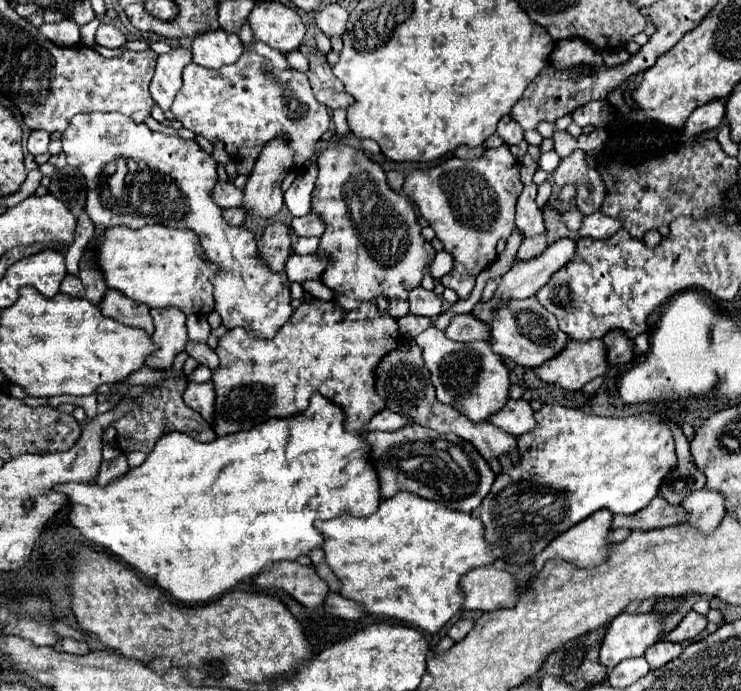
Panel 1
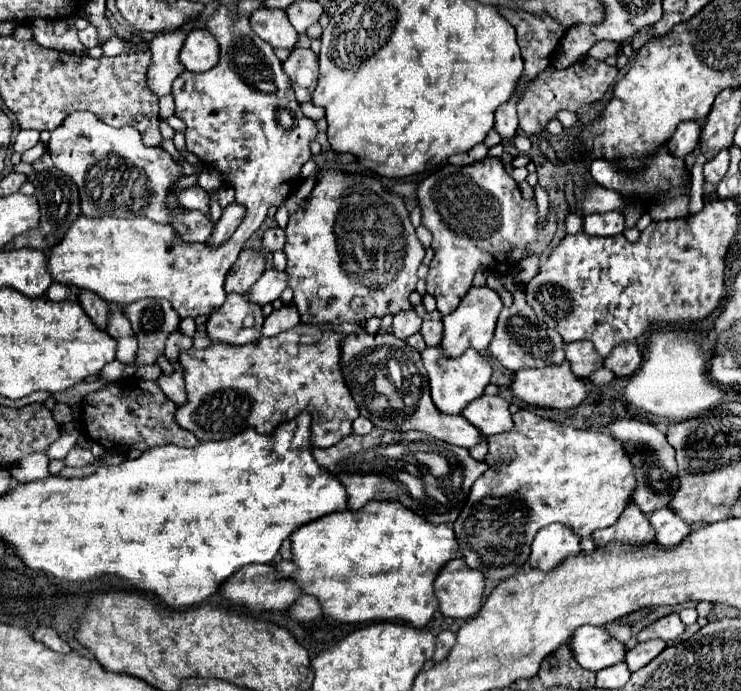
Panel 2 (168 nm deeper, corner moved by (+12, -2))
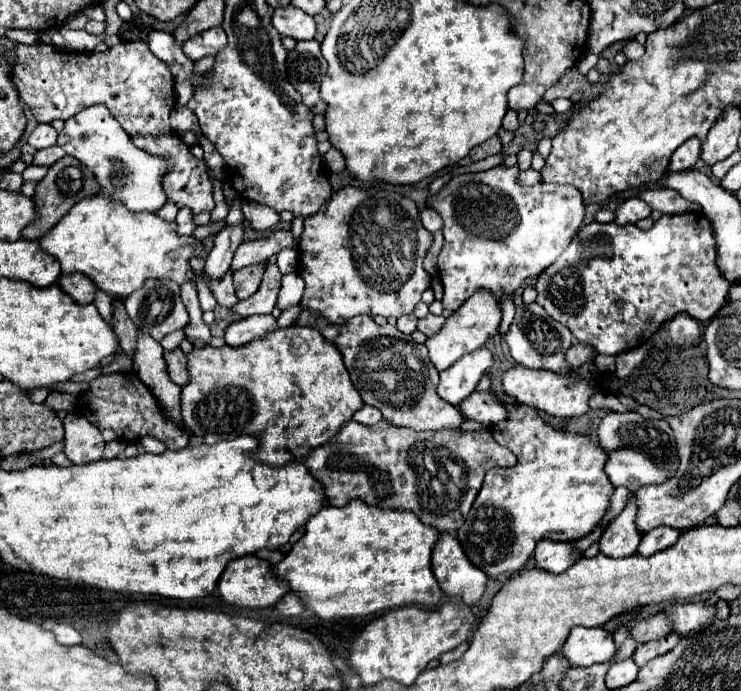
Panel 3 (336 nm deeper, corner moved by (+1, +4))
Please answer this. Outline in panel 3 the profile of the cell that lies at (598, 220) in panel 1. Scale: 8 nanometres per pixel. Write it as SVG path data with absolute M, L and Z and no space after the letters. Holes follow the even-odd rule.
M629 198L627 202L623 202L617 210L615 210L615 222L619 226L625 226L625 224L635 224L639 222L641 218L647 218L651 214L651 208L639 200L639 198Z

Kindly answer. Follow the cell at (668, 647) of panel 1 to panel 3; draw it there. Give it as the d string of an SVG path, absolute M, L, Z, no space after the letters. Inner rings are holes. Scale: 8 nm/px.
M669 634L669 636L663 636L663 638L659 638L659 640L645 642L645 644L641 644L641 646L635 650L633 660L635 660L635 664L641 668L641 666L645 666L649 660L653 660L653 658L669 652L671 648L675 648L679 640L681 640L679 634Z

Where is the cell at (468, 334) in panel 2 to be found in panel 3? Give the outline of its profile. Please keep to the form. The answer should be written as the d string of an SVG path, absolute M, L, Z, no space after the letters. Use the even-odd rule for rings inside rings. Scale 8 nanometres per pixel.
M477 290L473 296L469 296L459 310L455 310L443 324L443 328L439 330L439 334L431 336L427 340L427 348L429 348L429 358L435 364L435 368L441 372L445 368L449 368L453 362L457 362L463 354L469 354L477 348L481 348L489 338L493 338L495 334L499 334L499 326L501 326L501 306L499 306L499 298L491 292L491 290Z

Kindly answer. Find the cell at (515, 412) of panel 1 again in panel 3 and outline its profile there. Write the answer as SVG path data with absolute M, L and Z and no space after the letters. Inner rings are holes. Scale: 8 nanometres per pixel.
M475 392L475 394L471 394L459 410L469 420L481 422L487 428L507 420L507 416L509 416L509 410L507 410L505 402L499 400L493 392Z

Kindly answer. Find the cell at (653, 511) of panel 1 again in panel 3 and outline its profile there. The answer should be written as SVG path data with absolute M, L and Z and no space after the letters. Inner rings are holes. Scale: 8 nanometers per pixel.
M631 500L625 510L613 518L599 538L601 552L611 558L625 558L637 552L643 534L637 530L637 502Z

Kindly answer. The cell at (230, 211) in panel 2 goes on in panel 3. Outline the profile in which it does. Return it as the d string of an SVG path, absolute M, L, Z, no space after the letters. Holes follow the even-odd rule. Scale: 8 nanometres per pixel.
M237 224L237 226L225 226L221 232L215 234L213 250L205 260L207 274L211 274L213 278L219 278L229 270L233 254L243 242L243 234L245 234L243 230L245 230L243 224Z

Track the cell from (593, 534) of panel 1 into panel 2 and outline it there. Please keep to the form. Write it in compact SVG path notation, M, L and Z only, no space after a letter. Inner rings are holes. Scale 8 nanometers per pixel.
M550 524L536 534L528 564L548 572L574 554L580 554L580 538L572 532L572 528L564 524Z

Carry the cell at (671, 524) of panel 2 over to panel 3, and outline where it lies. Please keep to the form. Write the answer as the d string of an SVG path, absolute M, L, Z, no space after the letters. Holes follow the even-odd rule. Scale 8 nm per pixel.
M657 526L655 530L643 534L643 542L639 544L639 554L647 556L647 554L655 554L667 546L673 546L677 542L677 538L681 536L681 530L671 528L671 526Z

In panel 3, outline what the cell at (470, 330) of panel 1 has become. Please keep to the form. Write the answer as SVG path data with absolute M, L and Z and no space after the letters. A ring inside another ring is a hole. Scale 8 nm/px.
M427 314L425 318L421 318L421 320L419 320L419 324L417 324L417 330L421 330L425 336L433 336L433 334L437 334L437 332L441 330L443 322L445 322L445 316Z

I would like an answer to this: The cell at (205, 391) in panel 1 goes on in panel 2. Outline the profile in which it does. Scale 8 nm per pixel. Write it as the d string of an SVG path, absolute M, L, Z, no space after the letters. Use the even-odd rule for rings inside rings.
M172 372L172 374L160 374L156 378L156 382L160 384L160 390L176 404L184 404L186 402L186 388L184 388L184 376L182 372Z

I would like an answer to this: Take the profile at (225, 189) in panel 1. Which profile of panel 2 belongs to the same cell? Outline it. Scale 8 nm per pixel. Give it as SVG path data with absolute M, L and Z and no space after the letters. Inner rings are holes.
M172 184L170 188L172 194L176 194L178 202L182 208L186 210L200 210L200 212L208 212L208 194L198 186L188 186L188 188L180 188L178 184Z

